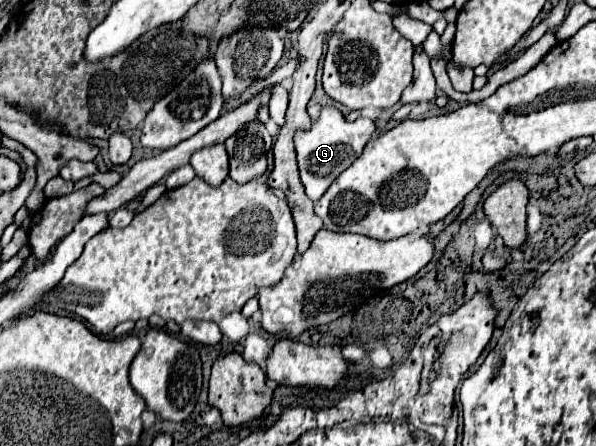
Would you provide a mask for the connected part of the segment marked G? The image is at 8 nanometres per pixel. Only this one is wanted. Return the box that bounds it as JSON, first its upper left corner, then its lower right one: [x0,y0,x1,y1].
[295,106,377,202]

